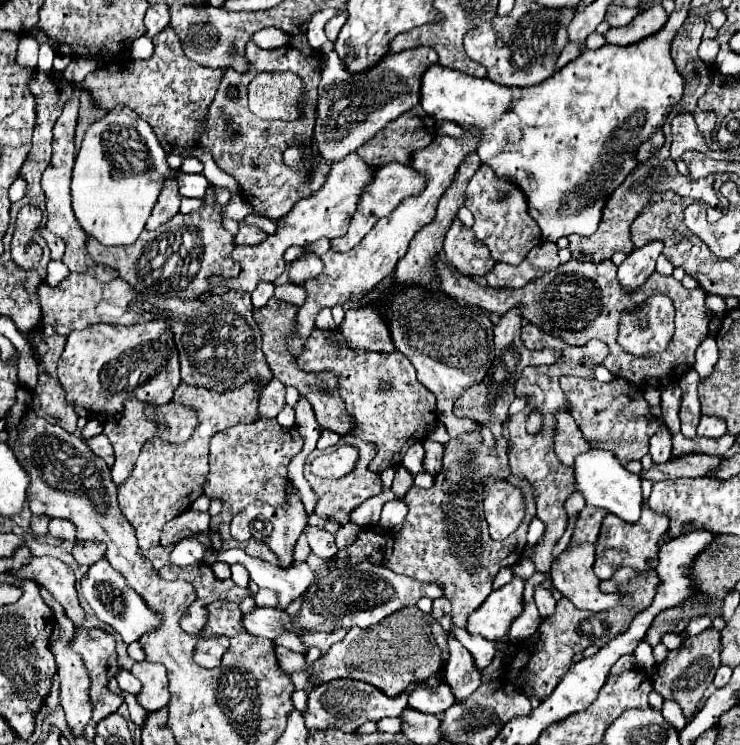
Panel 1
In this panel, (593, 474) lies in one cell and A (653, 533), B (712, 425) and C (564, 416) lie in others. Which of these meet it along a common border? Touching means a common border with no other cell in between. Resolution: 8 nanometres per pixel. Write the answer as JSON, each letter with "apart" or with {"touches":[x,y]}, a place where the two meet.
{"A":{"touches":[626,520]},"B":"apart","C":{"touches":[579,454]}}

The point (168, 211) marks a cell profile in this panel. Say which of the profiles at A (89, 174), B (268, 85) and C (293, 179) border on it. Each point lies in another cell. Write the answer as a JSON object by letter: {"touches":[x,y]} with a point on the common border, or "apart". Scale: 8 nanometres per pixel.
{"A":{"touches":[159,192]},"B":"apart","C":"apart"}

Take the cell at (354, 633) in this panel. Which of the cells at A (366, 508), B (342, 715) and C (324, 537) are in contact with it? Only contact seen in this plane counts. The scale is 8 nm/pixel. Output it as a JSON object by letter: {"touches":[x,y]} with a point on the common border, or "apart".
{"A":"apart","B":{"touches":[376,686]},"C":"apart"}

